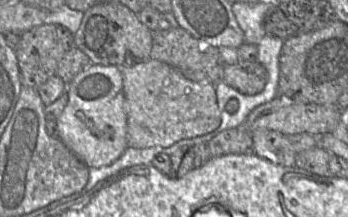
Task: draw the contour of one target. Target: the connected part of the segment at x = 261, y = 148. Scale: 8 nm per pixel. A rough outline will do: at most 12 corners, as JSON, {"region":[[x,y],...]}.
{"region":[[274,130],[251,134],[254,153],[275,165],[294,166],[296,151]]}

